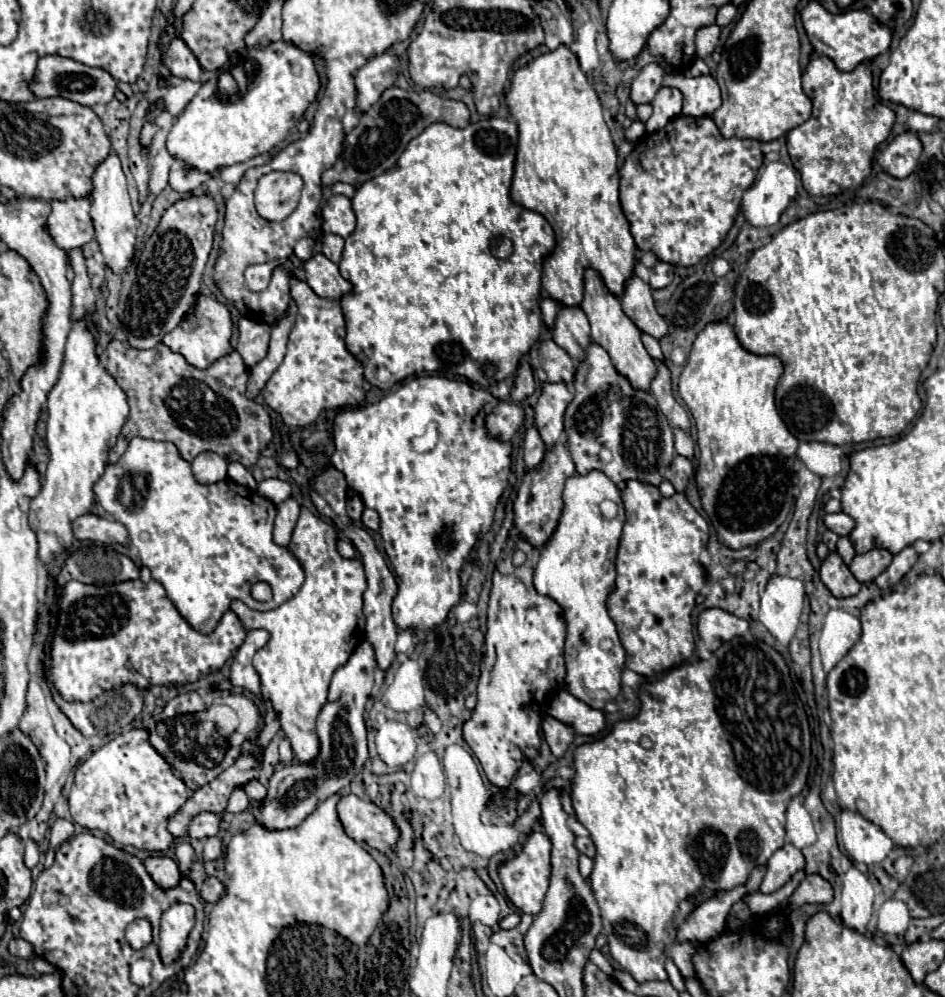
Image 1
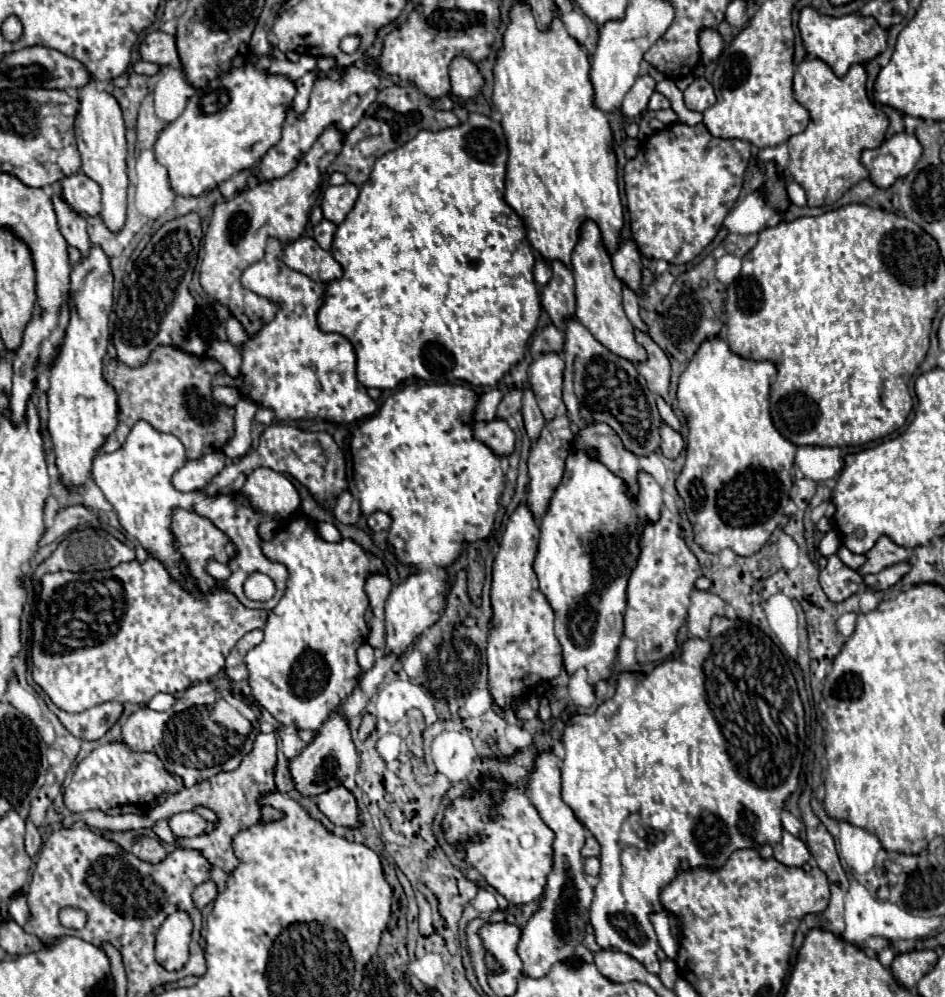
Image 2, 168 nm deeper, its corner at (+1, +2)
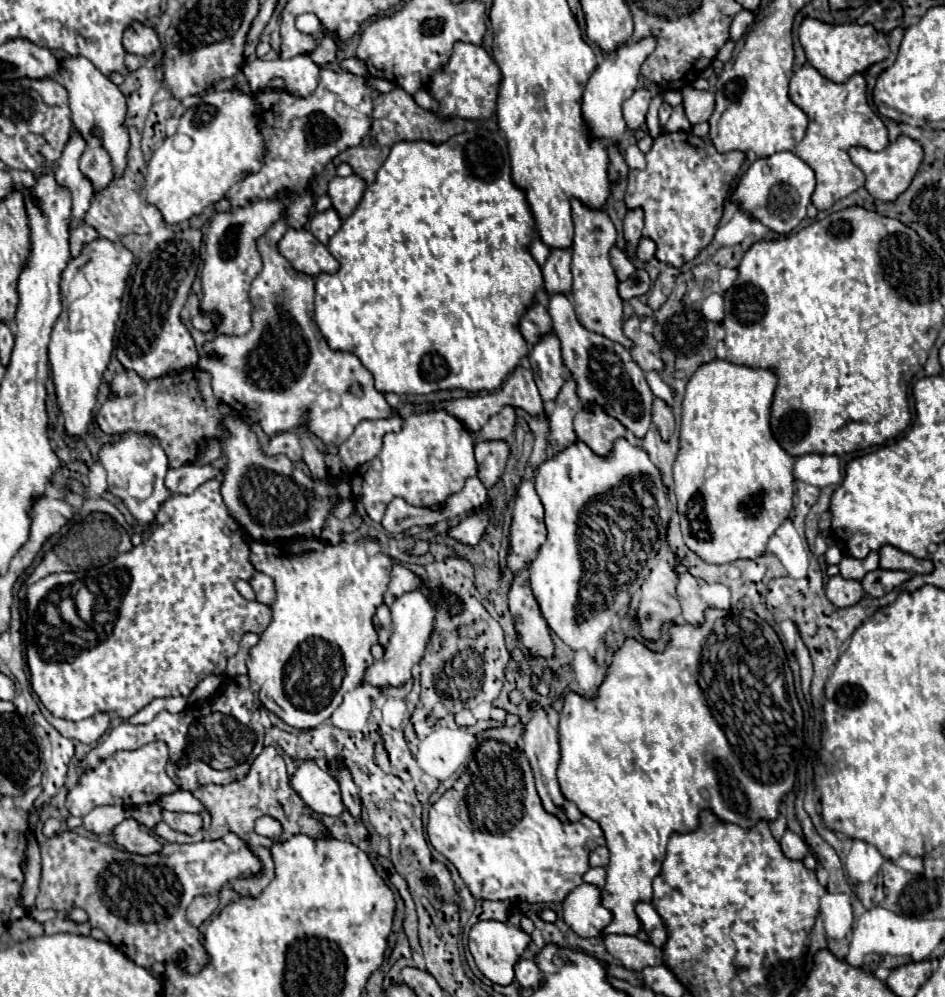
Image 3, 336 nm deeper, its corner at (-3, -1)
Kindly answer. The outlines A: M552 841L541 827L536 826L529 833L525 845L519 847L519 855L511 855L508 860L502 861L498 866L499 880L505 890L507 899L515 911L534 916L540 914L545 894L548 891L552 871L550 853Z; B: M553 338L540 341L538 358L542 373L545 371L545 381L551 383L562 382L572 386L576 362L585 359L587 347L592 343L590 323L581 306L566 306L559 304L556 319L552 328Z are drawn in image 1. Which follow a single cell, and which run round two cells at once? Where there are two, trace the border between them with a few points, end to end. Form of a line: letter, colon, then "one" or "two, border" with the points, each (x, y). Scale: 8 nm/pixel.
A: one
B: two, border (552, 340), (564, 350), (576, 361)

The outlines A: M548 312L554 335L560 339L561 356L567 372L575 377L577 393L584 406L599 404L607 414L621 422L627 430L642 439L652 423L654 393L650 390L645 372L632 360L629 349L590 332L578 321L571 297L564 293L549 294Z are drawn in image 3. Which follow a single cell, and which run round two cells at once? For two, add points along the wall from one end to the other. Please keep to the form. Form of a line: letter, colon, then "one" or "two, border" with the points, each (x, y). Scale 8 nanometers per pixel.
A: one

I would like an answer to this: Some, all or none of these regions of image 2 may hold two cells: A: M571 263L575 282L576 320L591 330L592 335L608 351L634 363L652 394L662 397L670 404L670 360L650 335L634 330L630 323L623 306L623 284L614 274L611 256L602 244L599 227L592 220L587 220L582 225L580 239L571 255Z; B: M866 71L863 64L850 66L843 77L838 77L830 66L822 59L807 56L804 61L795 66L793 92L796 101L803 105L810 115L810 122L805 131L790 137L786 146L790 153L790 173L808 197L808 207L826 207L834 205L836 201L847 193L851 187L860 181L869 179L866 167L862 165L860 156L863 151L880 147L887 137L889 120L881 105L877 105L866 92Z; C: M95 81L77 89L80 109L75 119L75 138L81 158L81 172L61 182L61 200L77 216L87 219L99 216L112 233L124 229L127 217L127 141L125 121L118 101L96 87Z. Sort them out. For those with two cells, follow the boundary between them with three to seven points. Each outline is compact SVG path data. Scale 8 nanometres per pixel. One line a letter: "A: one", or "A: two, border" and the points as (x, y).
A: two, border (635, 330), (634, 338), (647, 354), (646, 360), (637, 366)
B: one
C: two, border (81, 172), (93, 180), (99, 187), (99, 215)

